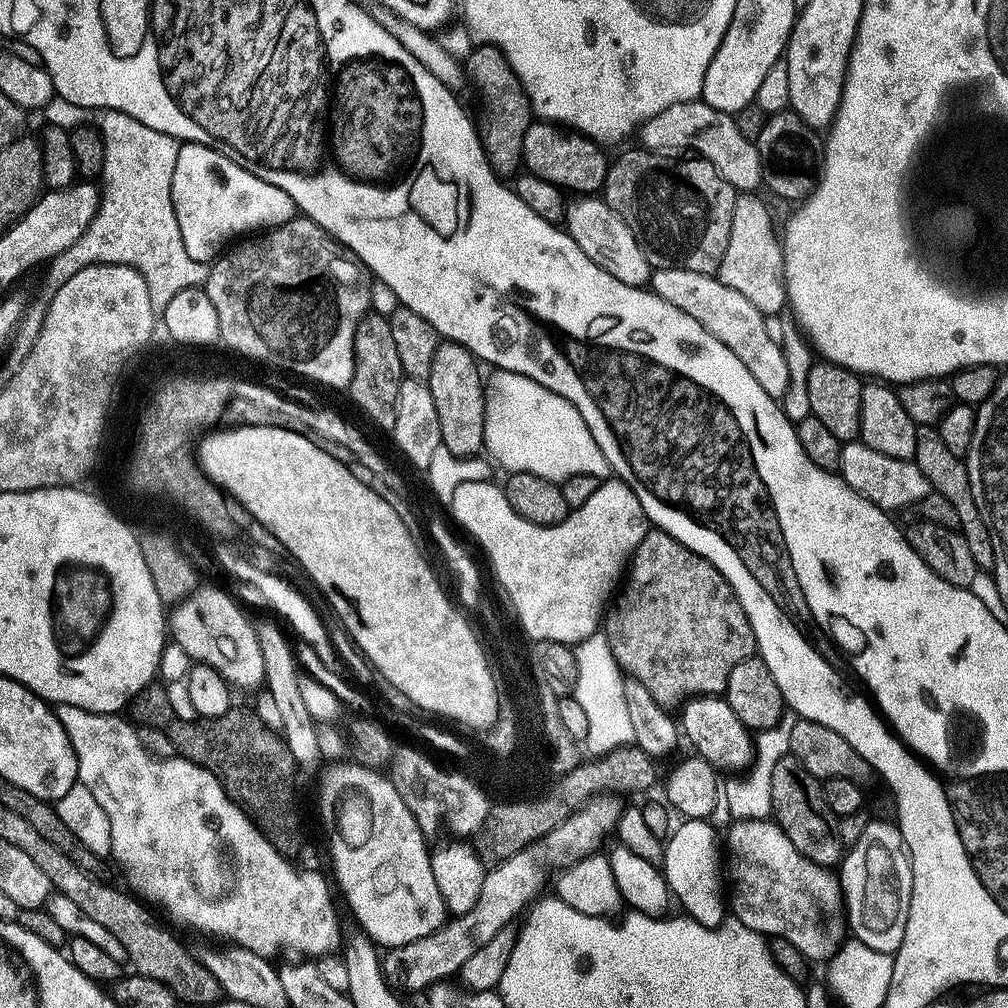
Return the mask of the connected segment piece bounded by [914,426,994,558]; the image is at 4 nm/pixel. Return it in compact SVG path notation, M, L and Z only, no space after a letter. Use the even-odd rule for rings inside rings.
M924 426L920 428L920 437L918 438L918 450L914 463L920 467L922 474L927 478L929 485L937 493L940 493L949 499L950 502L961 513L960 532L969 544L970 553L977 558L994 557L994 546L992 545L992 529L989 521L980 517L978 502L972 497L972 483L968 473L967 463L961 457L950 454L950 449L946 447L946 442L942 442L939 431L931 427Z

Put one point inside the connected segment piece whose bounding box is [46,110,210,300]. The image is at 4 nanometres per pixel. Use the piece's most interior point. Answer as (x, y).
(135, 226)

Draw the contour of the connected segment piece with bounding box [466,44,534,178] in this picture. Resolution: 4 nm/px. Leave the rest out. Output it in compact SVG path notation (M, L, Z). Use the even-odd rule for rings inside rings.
M493 44L476 46L476 49L466 59L466 71L471 83L476 83L482 99L488 103L488 112L492 117L488 125L482 128L484 154L490 166L501 178L515 177L521 171L524 159L524 139L534 123L532 103L518 74L510 66L506 54L498 50Z

